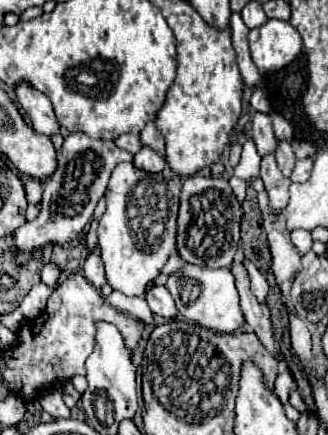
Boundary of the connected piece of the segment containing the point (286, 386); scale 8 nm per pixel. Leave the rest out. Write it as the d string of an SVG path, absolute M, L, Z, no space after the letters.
M282 370L276 378L276 386L274 386L274 394L280 398L280 402L288 402L288 396L290 392L296 388L294 384L294 378L288 370Z

